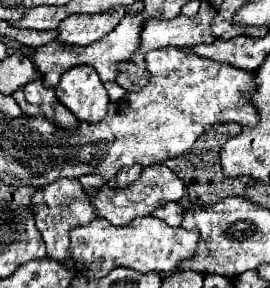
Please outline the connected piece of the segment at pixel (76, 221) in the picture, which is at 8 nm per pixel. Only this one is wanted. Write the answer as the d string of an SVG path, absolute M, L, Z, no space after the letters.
M61 178L59 182L51 182L43 188L37 188L37 192L31 198L33 202L33 216L37 230L41 232L45 244L47 244L47 256L55 260L67 258L67 246L69 246L69 230L75 226L83 226L85 222L91 222L95 216L93 206L87 200L87 194L83 194L81 184L75 178Z

